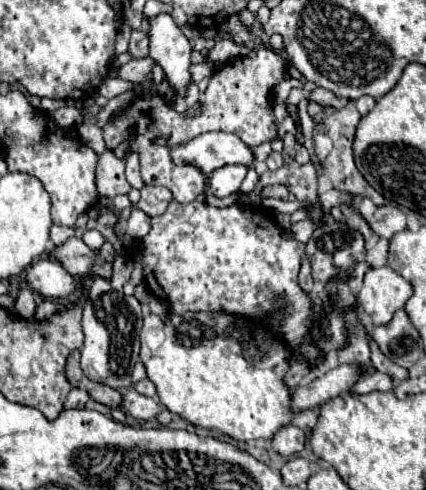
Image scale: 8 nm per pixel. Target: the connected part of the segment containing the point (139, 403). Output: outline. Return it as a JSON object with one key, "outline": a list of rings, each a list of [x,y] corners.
{"outline":[[[129,388],[129,390],[125,392],[121,408],[123,408],[127,414],[131,414],[133,418],[139,418],[139,420],[151,420],[151,418],[155,418],[155,416],[161,412],[159,404],[157,404],[153,398],[143,396],[143,394],[135,392],[133,388]]]}

